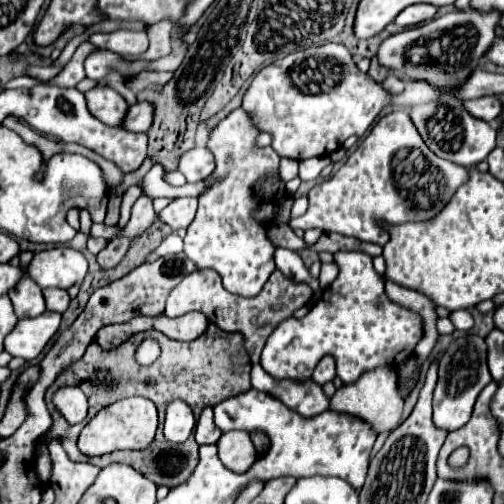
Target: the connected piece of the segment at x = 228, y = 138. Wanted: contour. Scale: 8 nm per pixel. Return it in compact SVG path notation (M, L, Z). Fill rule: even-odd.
M241 107L233 109L225 119L221 119L211 129L207 149L215 157L215 171L209 177L205 177L207 187L199 195L197 215L193 223L187 227L187 235L185 235L185 255L195 263L195 267L199 271L201 269L217 271L223 279L223 287L229 293L241 295L241 297L255 297L275 269L275 263L273 263L275 245L267 235L267 225L255 219L255 213L261 207L261 199L255 195L255 185L263 179L273 179L279 175L279 155L271 147L257 147L255 139L259 137L259 133L261 131L255 125L251 113L247 113Z

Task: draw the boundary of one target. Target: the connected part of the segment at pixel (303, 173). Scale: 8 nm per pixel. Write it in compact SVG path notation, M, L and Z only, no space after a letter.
M317 157L317 159L303 159L299 161L299 177L301 181L313 181L319 177L323 167L327 167L331 161L329 157Z

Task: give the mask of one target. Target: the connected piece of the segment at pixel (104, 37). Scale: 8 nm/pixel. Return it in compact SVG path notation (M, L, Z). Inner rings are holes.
M113 31L113 33L95 33L89 37L89 41L97 47L111 49L119 55L133 55L139 57L149 49L147 31Z

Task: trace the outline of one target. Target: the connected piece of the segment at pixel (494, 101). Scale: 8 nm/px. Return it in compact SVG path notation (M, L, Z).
M489 95L489 97L479 97L479 99L469 99L463 103L465 109L477 117L477 119L483 119L483 121L493 121L499 113L501 113L501 103L497 97Z

